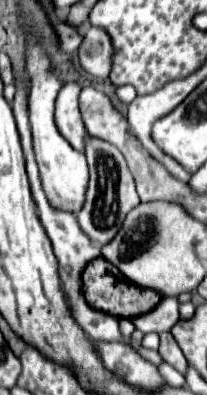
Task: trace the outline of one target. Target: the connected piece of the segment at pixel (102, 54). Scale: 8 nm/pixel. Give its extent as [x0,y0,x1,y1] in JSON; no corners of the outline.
[79,26,113,80]

